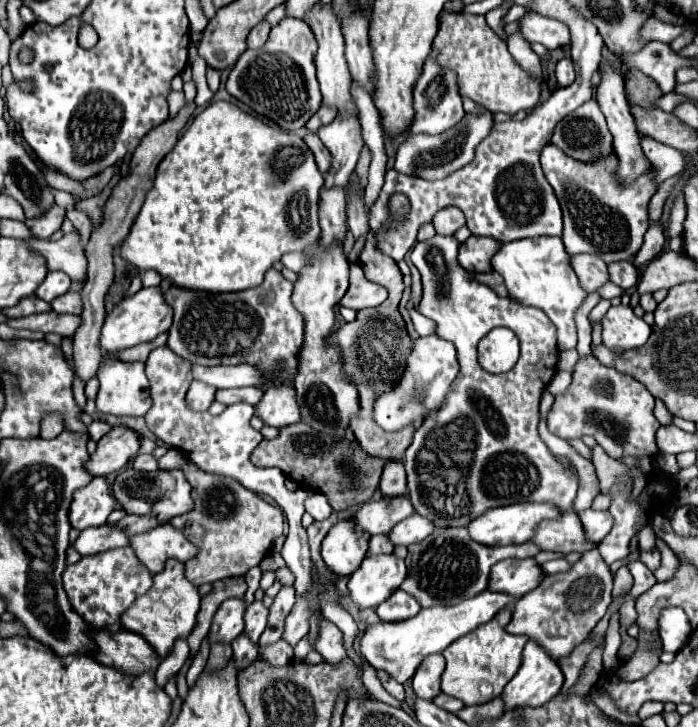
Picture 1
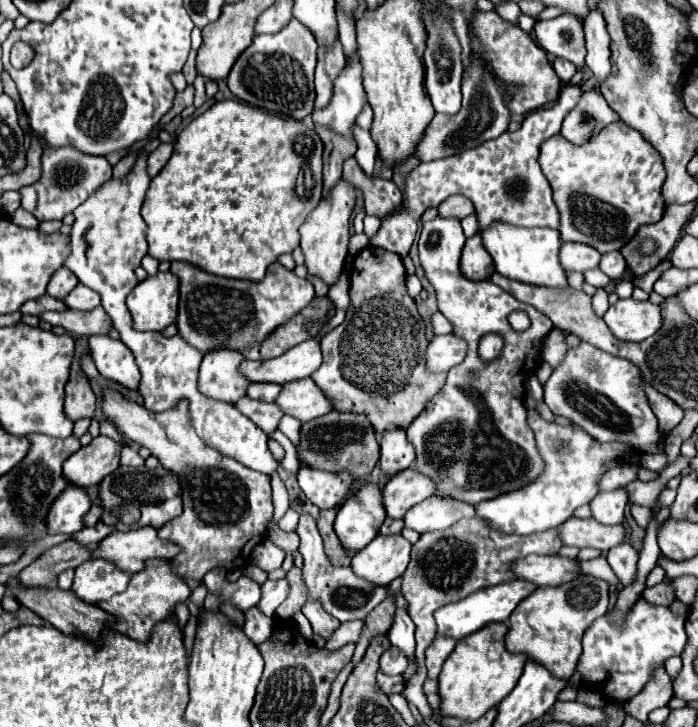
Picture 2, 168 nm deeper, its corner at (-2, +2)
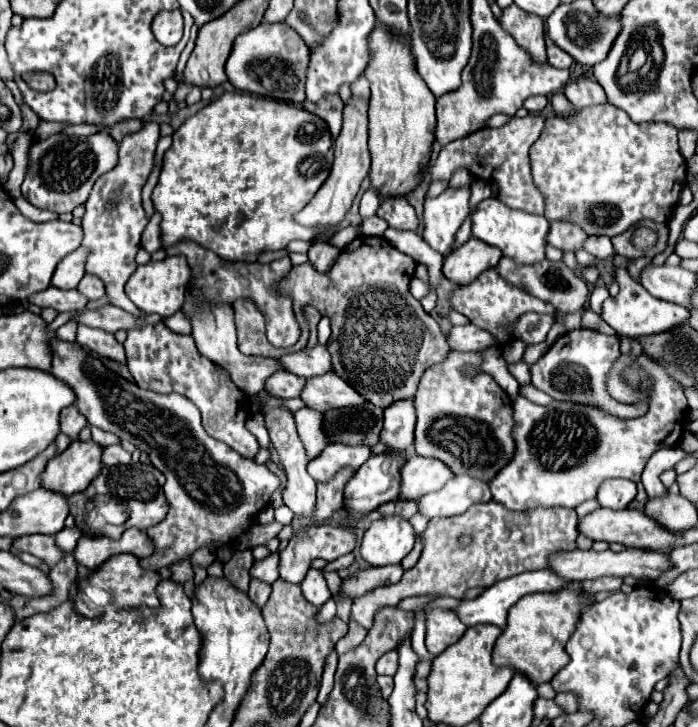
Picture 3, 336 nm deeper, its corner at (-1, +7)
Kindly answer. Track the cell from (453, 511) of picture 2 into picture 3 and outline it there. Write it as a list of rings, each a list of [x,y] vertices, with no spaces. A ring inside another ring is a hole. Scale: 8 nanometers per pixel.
[[[455,476],[441,490],[419,498],[419,512],[429,518],[457,516],[463,514],[469,506],[489,500],[491,490],[487,482],[475,480],[473,476]]]

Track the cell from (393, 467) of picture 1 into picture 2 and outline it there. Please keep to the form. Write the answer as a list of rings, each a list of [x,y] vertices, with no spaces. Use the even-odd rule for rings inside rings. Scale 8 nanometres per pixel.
[[[404,429],[386,431],[380,437],[380,469],[384,475],[394,477],[414,463],[414,447],[406,439]]]

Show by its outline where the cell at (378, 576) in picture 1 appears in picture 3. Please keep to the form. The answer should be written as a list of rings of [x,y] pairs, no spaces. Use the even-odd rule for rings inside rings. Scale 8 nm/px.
[[[401,516],[373,520],[361,542],[361,556],[371,566],[399,564],[415,544],[415,530]]]

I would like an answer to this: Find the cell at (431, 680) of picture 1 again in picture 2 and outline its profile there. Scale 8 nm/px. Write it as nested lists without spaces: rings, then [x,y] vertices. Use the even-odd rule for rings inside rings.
[[[436,635],[436,639],[432,641],[432,645],[426,649],[426,667],[428,667],[428,677],[430,679],[438,679],[440,669],[442,669],[446,657],[452,653],[454,645],[456,645],[454,639]]]

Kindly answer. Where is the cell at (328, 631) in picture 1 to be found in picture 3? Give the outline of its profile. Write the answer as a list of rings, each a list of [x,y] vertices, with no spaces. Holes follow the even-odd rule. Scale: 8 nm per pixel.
[[[309,568],[307,576],[299,582],[299,586],[303,590],[303,596],[315,606],[323,606],[331,598],[331,592],[329,592],[325,576],[323,576],[323,570]]]

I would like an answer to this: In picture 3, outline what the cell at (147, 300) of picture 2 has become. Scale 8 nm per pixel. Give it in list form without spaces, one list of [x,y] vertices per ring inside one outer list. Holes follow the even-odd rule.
[[[167,256],[165,260],[159,262],[149,260],[147,264],[137,266],[137,270],[125,284],[125,294],[141,312],[145,314],[157,312],[161,318],[167,318],[173,316],[177,310],[181,310],[189,282],[191,282],[191,268],[187,268],[187,260],[183,260],[183,256]]]

